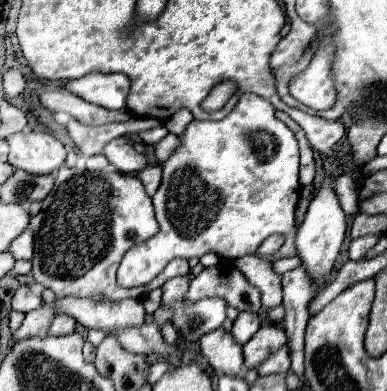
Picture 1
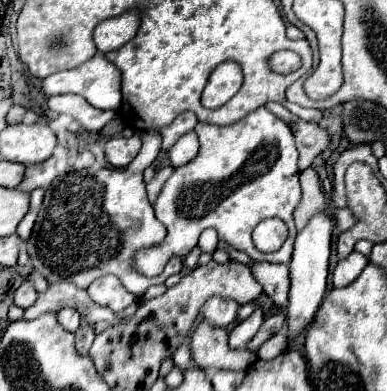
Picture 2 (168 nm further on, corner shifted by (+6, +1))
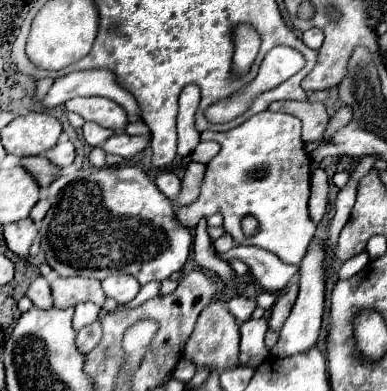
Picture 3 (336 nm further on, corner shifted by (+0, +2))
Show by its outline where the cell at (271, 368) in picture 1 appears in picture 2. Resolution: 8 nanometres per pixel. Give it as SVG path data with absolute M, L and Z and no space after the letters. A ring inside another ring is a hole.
M281 331L261 345L261 349L257 351L257 357L261 361L269 361L269 359L275 359L277 355L281 355L285 349L287 349L287 335Z

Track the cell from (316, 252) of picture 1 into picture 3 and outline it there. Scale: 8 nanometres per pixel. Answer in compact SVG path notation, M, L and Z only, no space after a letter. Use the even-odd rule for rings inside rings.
M315 240L305 258L301 260L301 268L299 268L299 296L297 302L289 314L289 318L285 320L283 328L281 328L281 336L279 342L275 344L275 350L271 350L273 356L279 358L287 358L287 356L295 356L301 352L307 352L309 348L315 346L319 332L321 332L321 322L323 322L323 300L325 300L325 270L323 270L323 246Z

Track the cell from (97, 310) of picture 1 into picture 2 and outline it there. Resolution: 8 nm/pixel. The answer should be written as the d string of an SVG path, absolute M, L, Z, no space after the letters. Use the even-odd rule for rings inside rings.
M105 275L97 279L93 285L87 289L89 297L103 307L109 307L111 311L119 313L127 309L131 303L135 303L135 297L121 285L121 281L115 275Z

